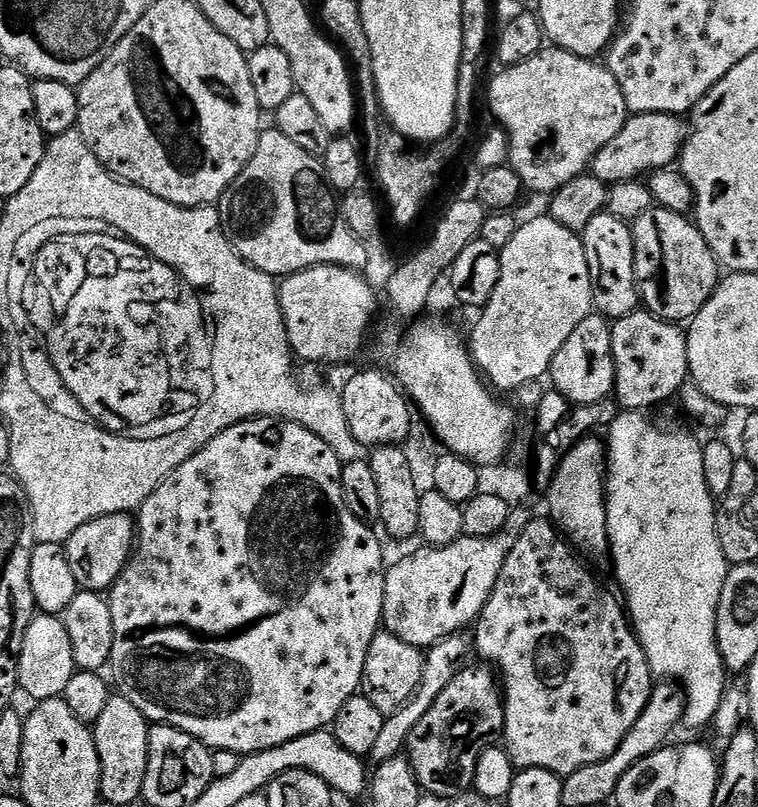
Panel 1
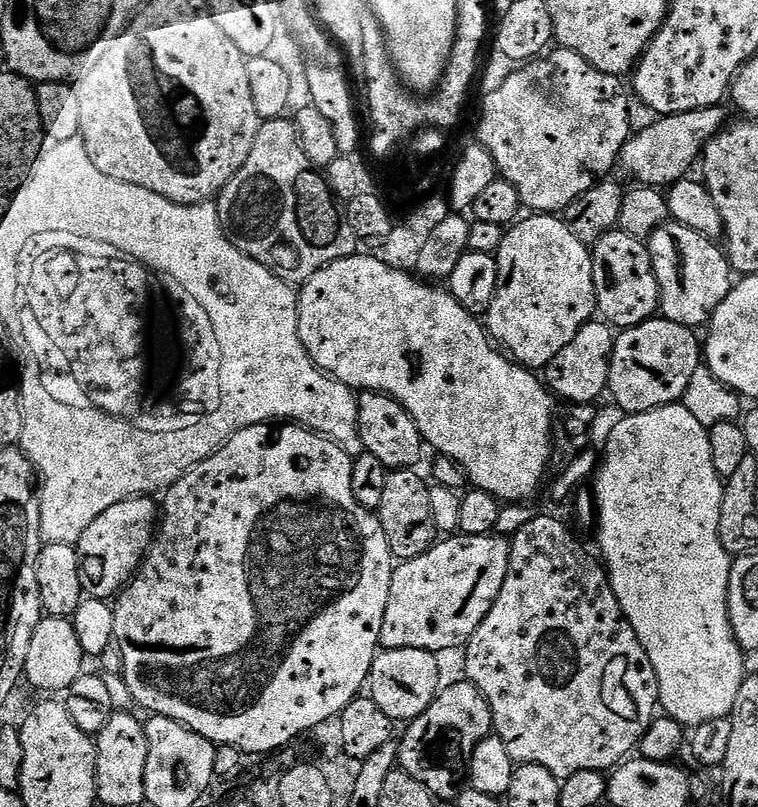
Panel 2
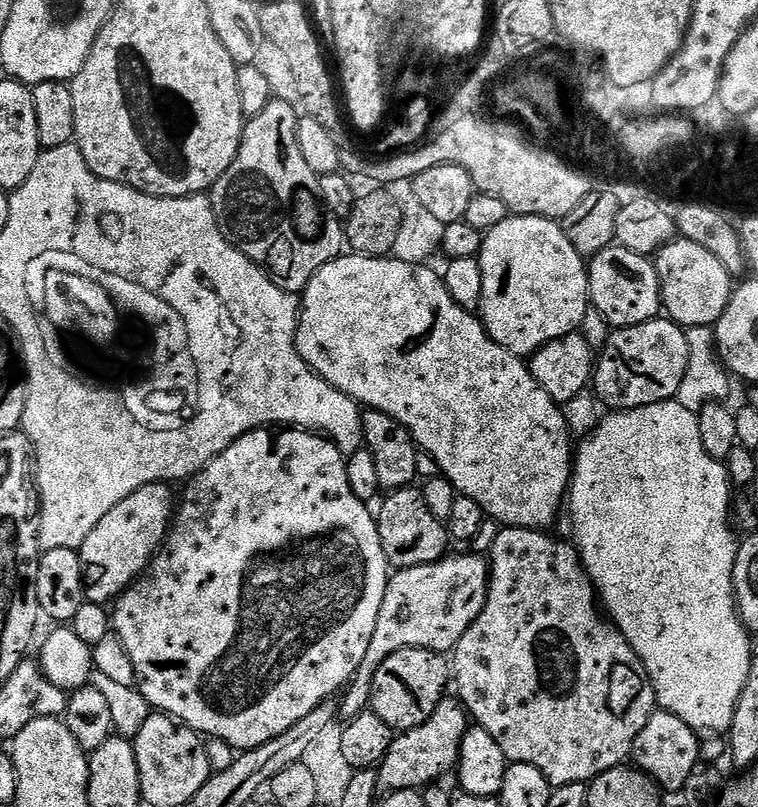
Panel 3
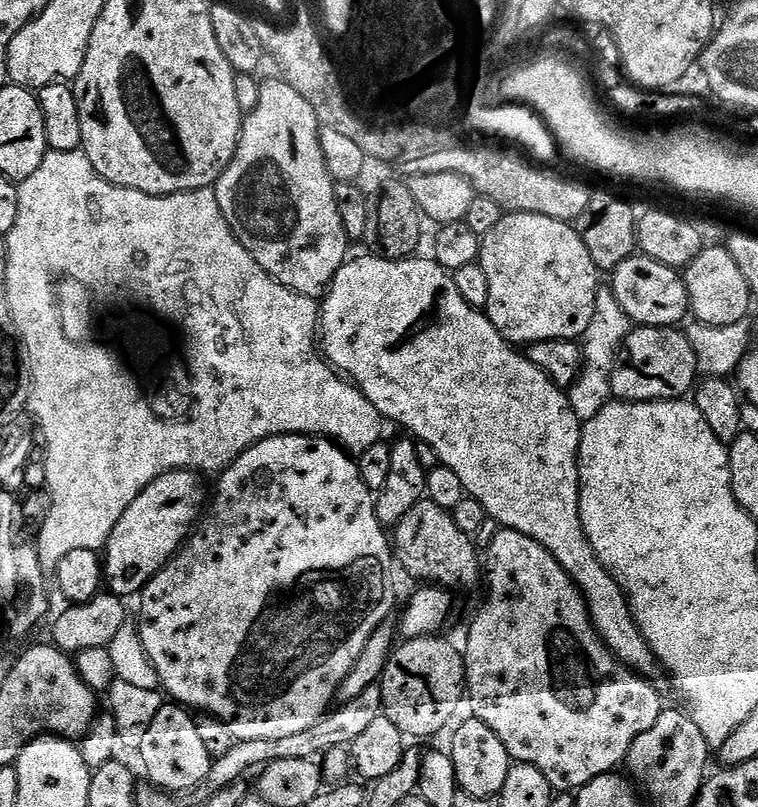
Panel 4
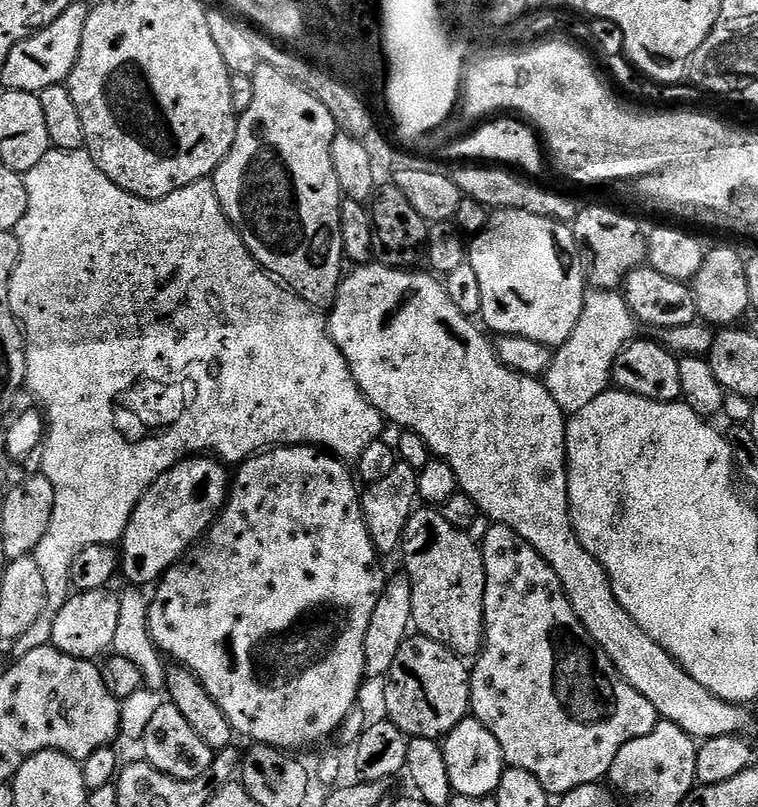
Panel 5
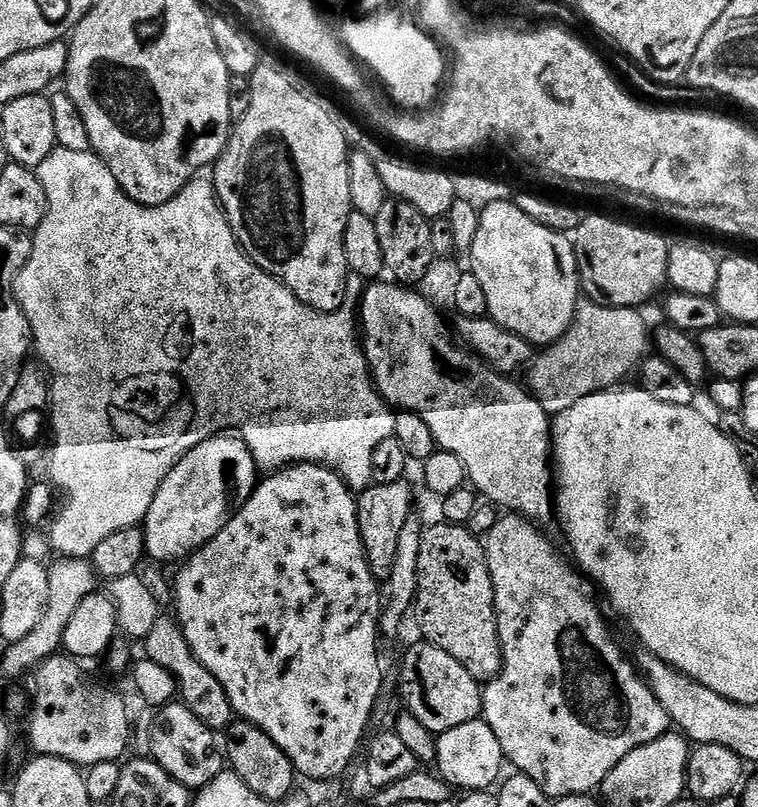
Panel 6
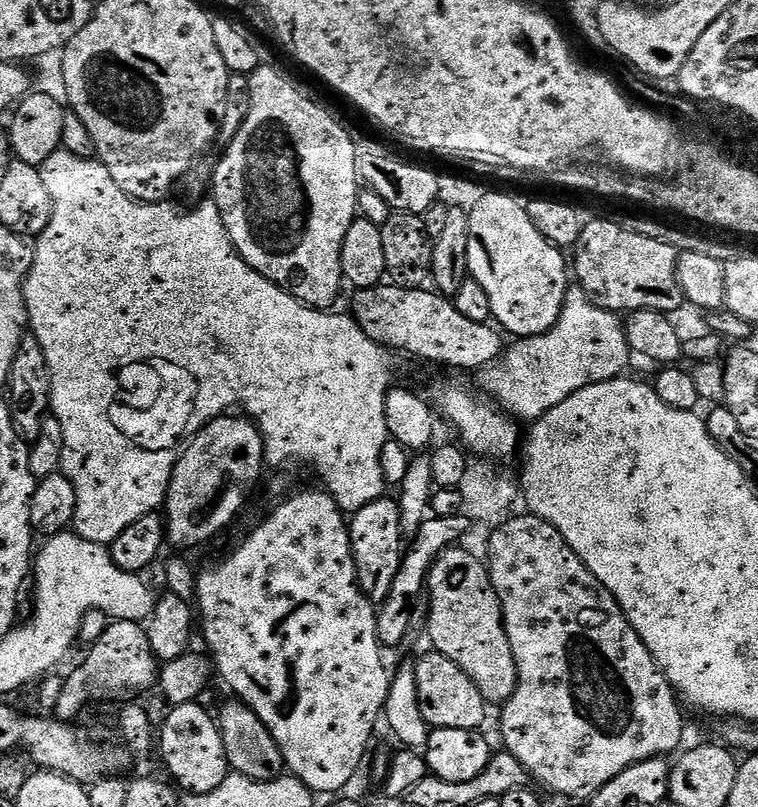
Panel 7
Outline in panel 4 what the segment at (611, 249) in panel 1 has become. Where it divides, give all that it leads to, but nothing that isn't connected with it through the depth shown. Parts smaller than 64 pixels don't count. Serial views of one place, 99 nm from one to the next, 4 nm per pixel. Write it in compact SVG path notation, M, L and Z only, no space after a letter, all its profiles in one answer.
M643 254L627 256L621 264L611 269L610 287L618 306L628 315L633 325L646 328L670 328L679 325L680 319L689 315L688 291L683 275L677 269L663 265Z

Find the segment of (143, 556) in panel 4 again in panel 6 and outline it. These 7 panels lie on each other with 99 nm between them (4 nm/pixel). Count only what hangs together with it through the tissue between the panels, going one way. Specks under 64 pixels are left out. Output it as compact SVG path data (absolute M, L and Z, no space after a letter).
M221 434L209 436L202 441L194 450L190 450L166 474L162 486L158 488L158 494L154 496L154 502L150 502L150 510L146 514L142 525L144 530L144 550L149 561L157 560L160 564L172 564L183 562L197 552L206 542L210 542L226 526L228 517L234 511L232 495L236 492L237 505L245 504L250 494L255 490L258 483L258 469L252 452L246 446L246 442L236 434Z

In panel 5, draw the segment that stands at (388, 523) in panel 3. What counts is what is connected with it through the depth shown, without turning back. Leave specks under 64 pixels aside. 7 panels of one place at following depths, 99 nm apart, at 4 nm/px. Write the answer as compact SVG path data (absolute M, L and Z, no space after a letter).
M424 506L413 511L408 525L405 526L403 554L405 568L403 571L412 584L412 623L415 631L446 646L461 658L475 657L484 647L486 566L481 545L465 529L450 526L450 522L446 522L443 511Z

